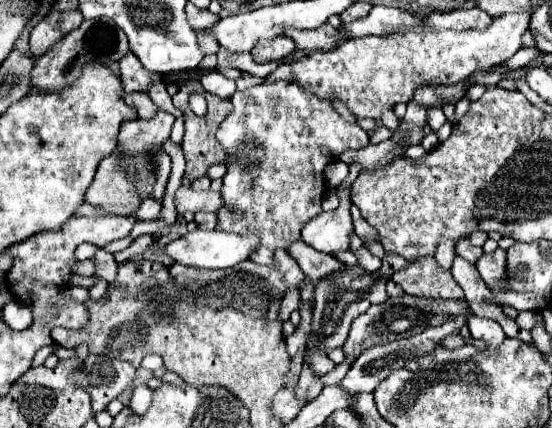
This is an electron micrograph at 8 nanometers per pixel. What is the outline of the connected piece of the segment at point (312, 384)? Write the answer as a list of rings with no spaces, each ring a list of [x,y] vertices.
[[[303,364],[303,370],[299,376],[299,386],[297,386],[297,396],[313,400],[317,394],[321,394],[321,390],[323,390],[321,376],[315,374],[309,364]]]

